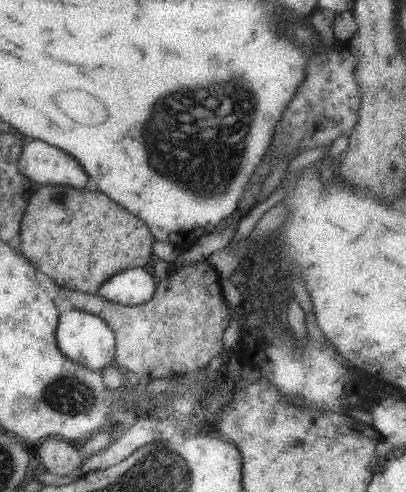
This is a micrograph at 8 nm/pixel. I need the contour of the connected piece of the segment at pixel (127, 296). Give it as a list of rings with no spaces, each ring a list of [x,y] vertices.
[[[137,267],[107,278],[95,294],[109,302],[132,307],[147,302],[152,297],[154,286],[153,276]]]

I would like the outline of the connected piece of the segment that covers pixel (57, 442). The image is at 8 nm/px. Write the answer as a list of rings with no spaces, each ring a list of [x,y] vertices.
[[[47,437],[37,446],[37,454],[48,472],[65,476],[82,463],[84,456],[80,451],[57,437]]]

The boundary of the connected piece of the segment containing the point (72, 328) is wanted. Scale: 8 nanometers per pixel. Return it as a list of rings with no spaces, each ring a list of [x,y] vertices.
[[[72,308],[58,313],[55,340],[57,348],[64,357],[89,370],[101,371],[101,368],[109,365],[114,360],[114,334],[98,316],[88,312]]]

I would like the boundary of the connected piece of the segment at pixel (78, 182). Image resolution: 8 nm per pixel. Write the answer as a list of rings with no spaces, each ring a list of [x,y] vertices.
[[[39,140],[23,144],[16,165],[25,178],[40,185],[83,188],[87,180],[83,168],[79,168],[75,158]]]

